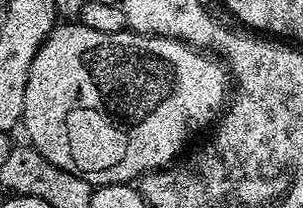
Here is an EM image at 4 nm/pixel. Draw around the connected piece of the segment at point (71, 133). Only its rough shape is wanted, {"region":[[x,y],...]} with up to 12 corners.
{"region":[[60,23],[21,128],[94,186],[173,164],[228,69],[168,36]]}

